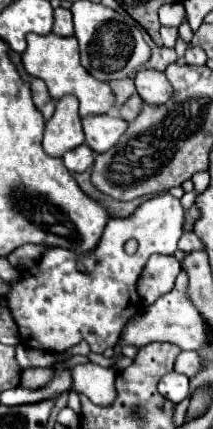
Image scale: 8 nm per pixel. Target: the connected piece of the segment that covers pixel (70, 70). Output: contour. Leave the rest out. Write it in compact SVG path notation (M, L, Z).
M29 33L25 39L27 39L27 49L21 55L23 67L31 77L45 81L49 95L53 99L61 99L63 95L75 95L79 99L81 117L101 115L101 113L107 113L109 107L113 107L115 95L109 83L97 81L79 65L79 45L75 37L59 37L55 33L49 33L49 35Z

